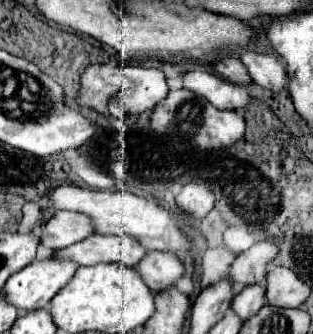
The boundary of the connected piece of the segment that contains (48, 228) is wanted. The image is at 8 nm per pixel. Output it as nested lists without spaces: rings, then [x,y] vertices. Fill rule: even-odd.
[[[55,211],[41,231],[41,245],[57,251],[69,247],[93,233],[89,217],[73,211]]]

